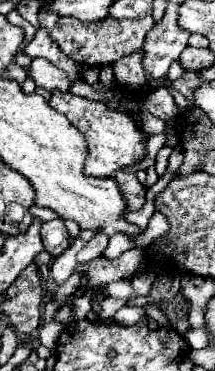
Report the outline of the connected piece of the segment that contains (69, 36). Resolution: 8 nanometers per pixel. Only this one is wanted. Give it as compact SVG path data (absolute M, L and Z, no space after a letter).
M59 17L57 25L51 29L51 37L61 47L61 51L71 57L83 69L113 65L117 59L141 51L145 35L153 29L153 17L143 19L113 19L103 21L79 21L75 17Z

